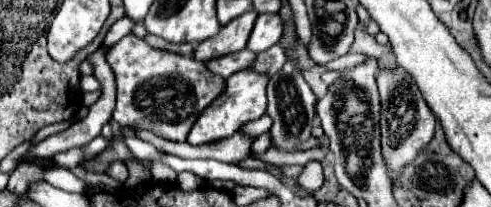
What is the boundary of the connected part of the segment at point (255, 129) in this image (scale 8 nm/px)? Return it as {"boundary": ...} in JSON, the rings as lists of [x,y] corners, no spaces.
{"boundary":[[[263,114],[259,120],[253,120],[249,124],[243,124],[243,128],[239,132],[241,134],[247,134],[247,136],[251,136],[255,140],[255,136],[265,134],[269,128],[271,128],[271,118],[267,114]]]}

